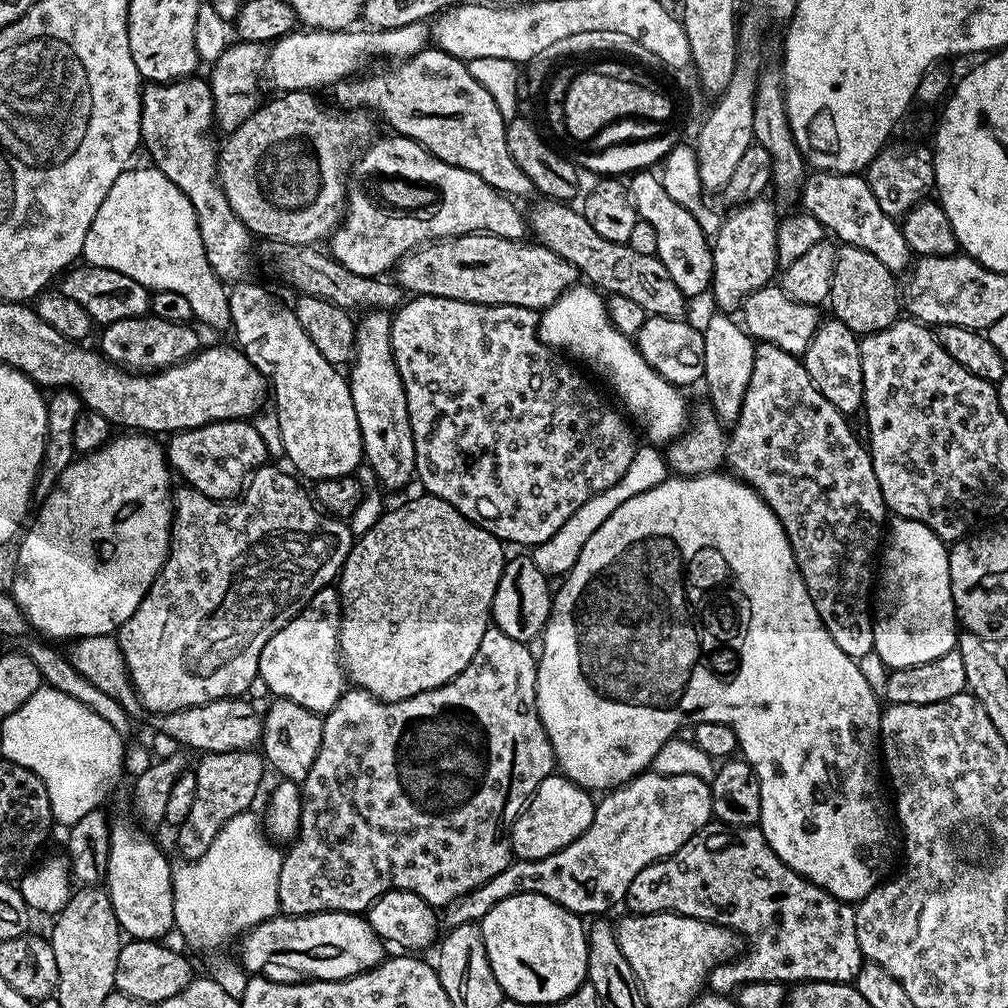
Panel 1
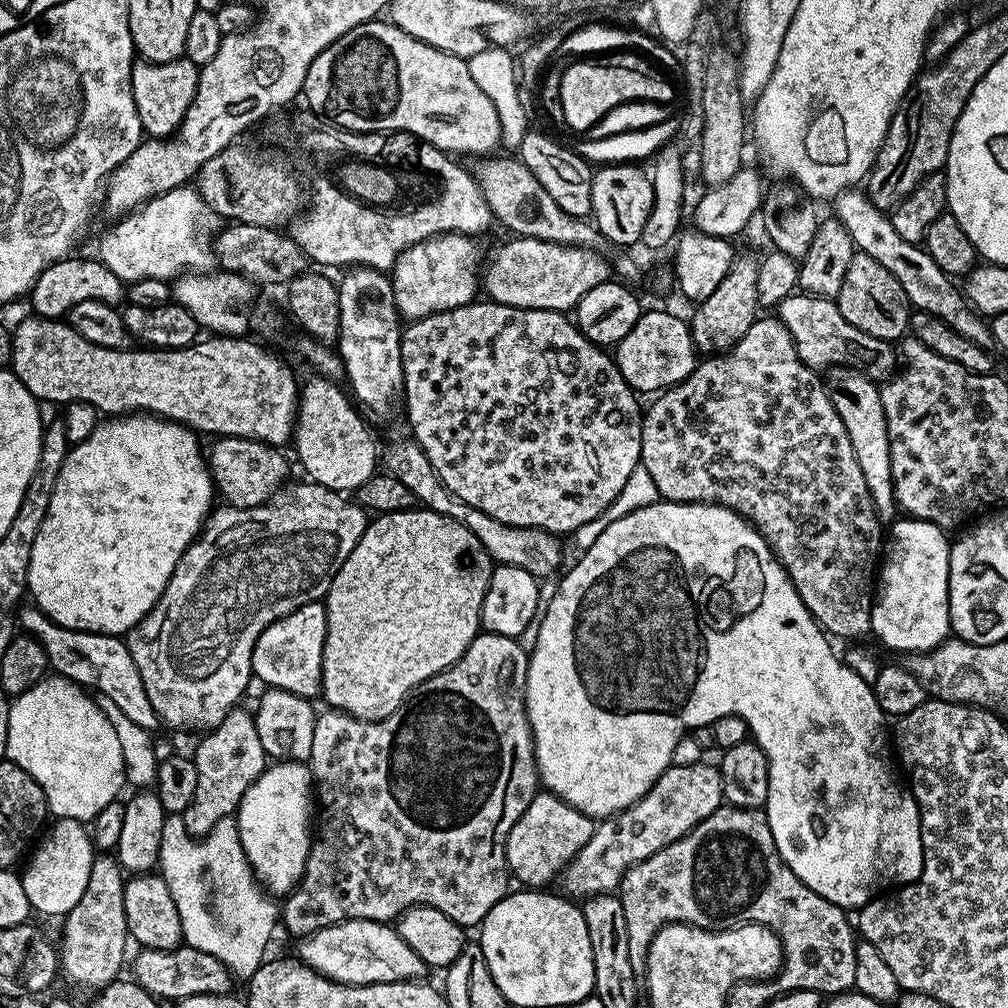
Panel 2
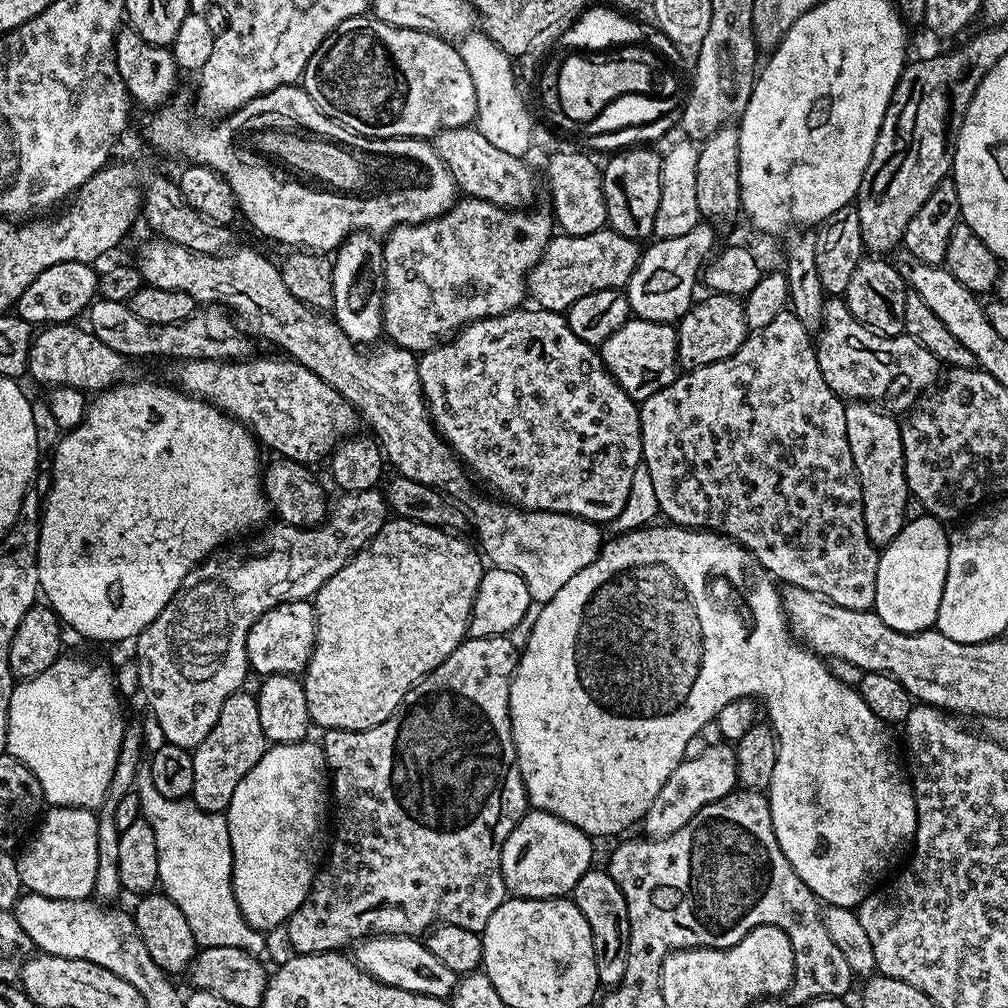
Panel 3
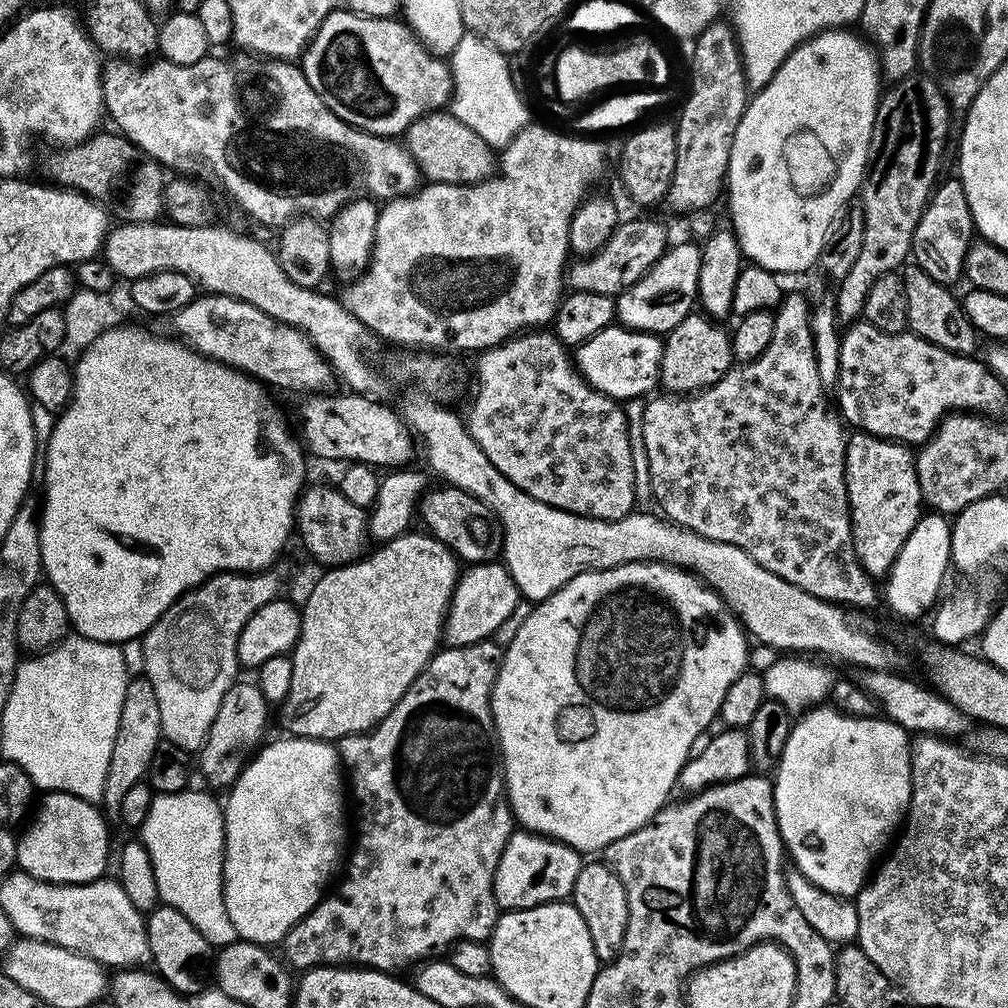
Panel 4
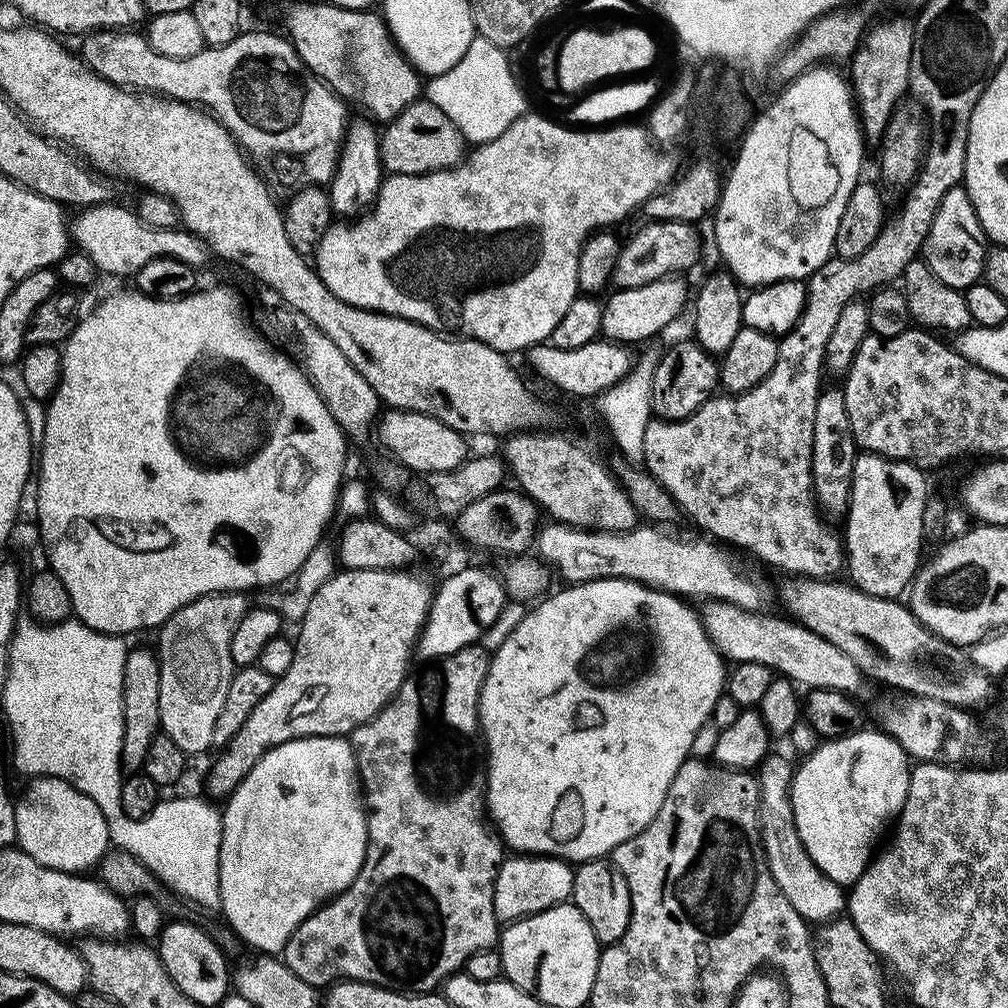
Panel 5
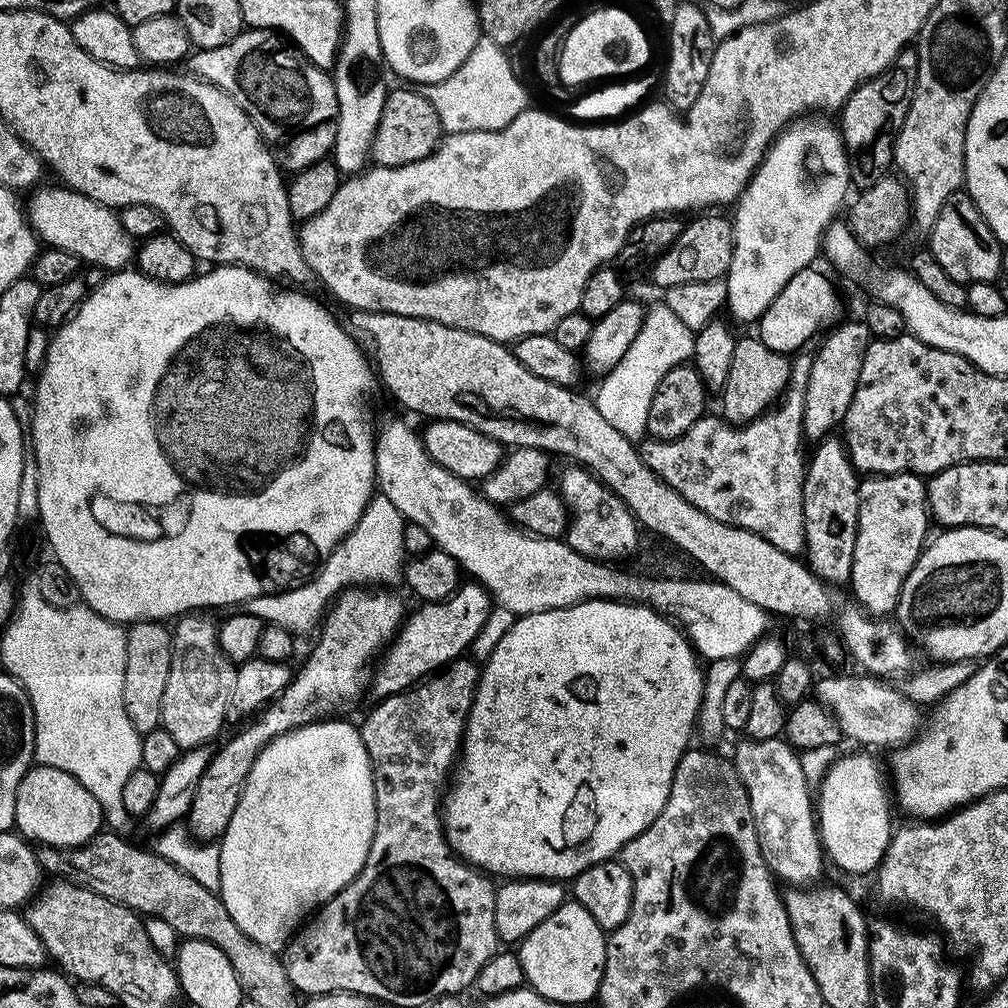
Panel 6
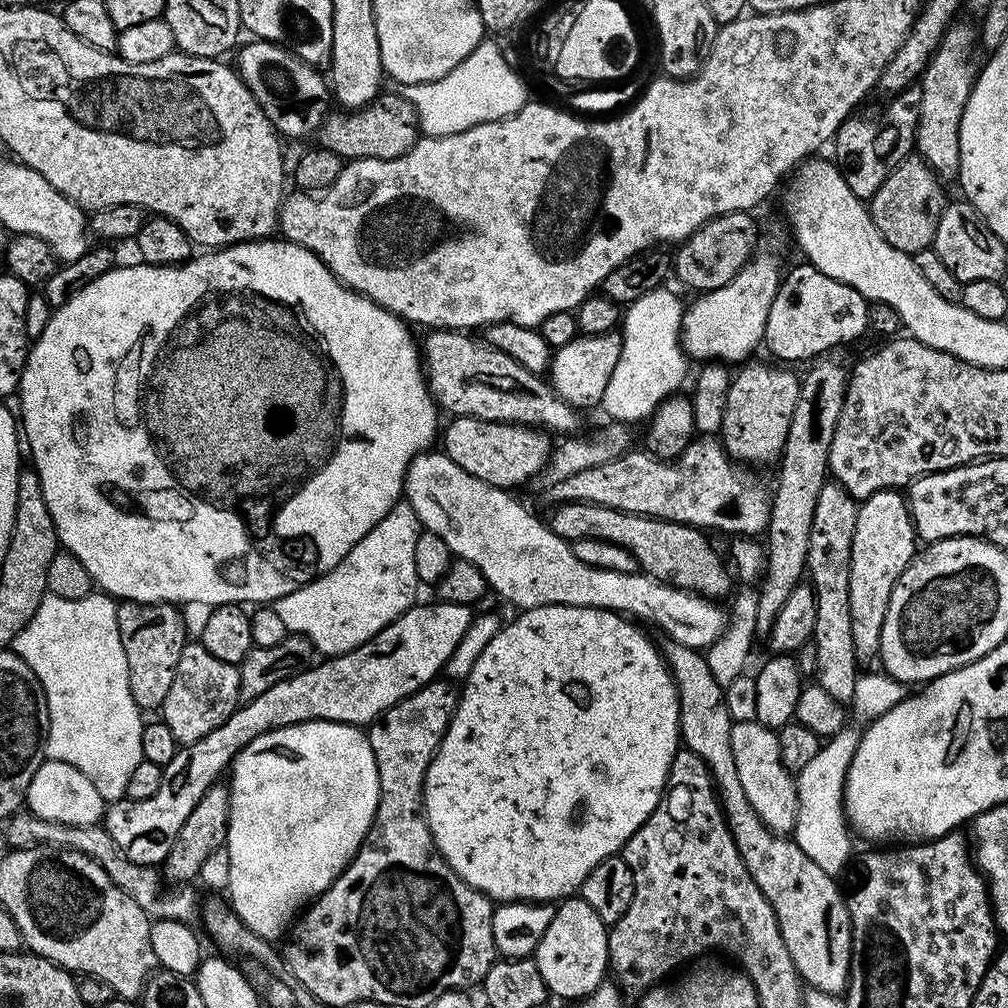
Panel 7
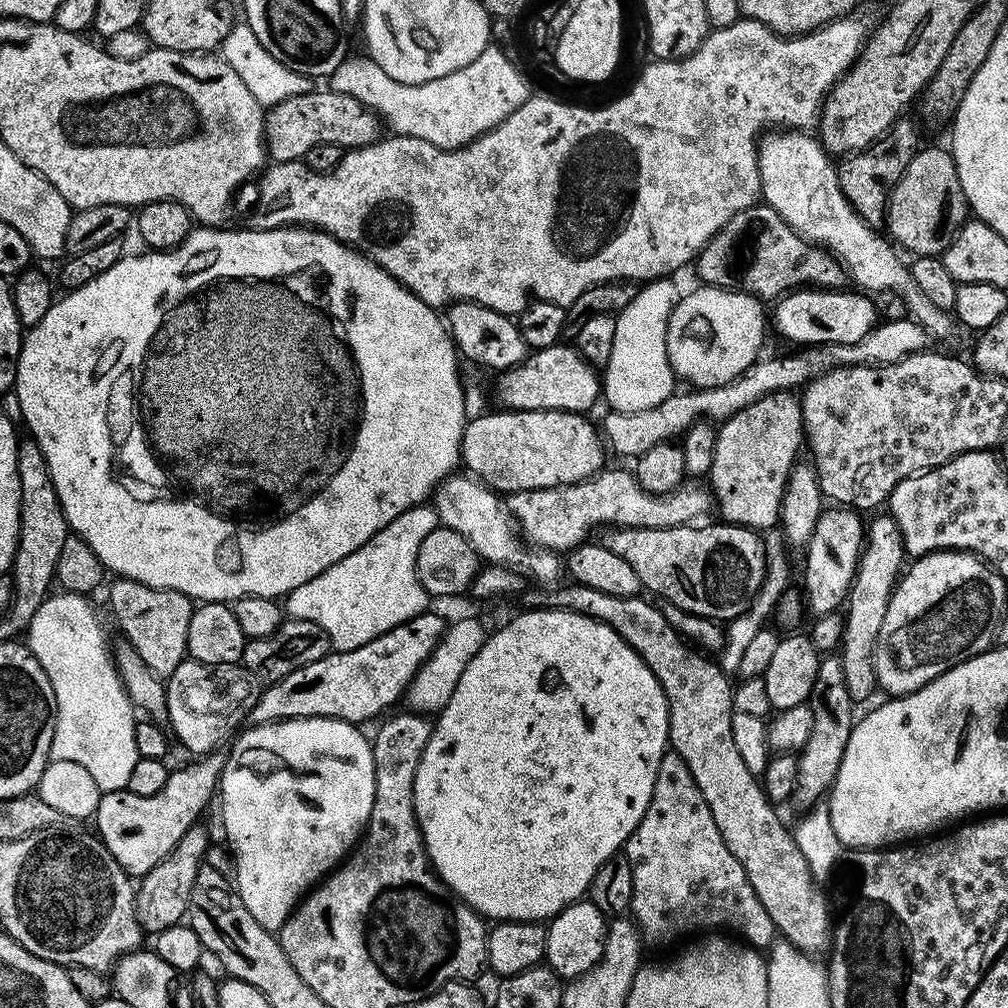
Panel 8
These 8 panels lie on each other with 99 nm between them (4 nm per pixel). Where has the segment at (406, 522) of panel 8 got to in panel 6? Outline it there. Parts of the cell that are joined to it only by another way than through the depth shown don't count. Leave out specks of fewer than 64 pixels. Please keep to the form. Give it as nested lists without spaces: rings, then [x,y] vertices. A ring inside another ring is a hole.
[[[373,495],[354,530],[350,530],[347,538],[315,569],[311,578],[286,592],[267,592],[265,596],[250,598],[244,601],[243,611],[254,614],[254,618],[265,624],[282,626],[282,630],[297,638],[303,638],[307,632],[315,633],[323,621],[324,613],[345,588],[396,586],[392,584],[401,583],[406,563],[403,546],[405,525],[404,515],[398,506],[394,506],[394,502],[390,502],[390,498]]]

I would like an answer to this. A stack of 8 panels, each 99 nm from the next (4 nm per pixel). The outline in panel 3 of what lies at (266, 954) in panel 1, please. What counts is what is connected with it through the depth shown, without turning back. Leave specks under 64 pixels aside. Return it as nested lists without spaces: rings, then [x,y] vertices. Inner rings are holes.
[[[369,936],[355,945],[354,959],[361,970],[370,973],[374,979],[395,988],[410,990],[414,994],[448,1000],[456,991],[458,973],[449,970],[440,959],[434,958],[427,943],[410,936]]]

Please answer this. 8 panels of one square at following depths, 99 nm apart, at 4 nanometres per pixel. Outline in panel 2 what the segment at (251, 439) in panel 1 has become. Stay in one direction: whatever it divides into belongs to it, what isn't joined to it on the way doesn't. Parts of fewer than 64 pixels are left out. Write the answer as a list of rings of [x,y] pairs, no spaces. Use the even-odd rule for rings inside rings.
[[[221,436],[211,441],[212,449],[207,449],[206,463],[215,487],[224,495],[223,503],[234,508],[253,508],[259,504],[267,504],[281,488],[285,487],[288,476],[288,460],[279,447],[264,444],[261,440],[251,440],[241,436]]]

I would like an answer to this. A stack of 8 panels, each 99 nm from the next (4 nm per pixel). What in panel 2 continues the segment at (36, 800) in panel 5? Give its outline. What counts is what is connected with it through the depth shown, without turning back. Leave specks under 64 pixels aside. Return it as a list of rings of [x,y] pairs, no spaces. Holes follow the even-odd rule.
[[[57,819],[52,829],[43,833],[34,851],[27,857],[28,865],[20,876],[22,890],[30,902],[33,913],[62,918],[78,904],[90,878],[90,866],[96,857],[89,829],[79,820]],[[49,831],[49,832],[48,832]],[[48,832],[48,833],[47,833]],[[41,843],[41,844],[40,844]],[[40,844],[40,845],[39,845]],[[33,855],[33,856],[32,856]],[[32,856],[32,857],[31,857]]]

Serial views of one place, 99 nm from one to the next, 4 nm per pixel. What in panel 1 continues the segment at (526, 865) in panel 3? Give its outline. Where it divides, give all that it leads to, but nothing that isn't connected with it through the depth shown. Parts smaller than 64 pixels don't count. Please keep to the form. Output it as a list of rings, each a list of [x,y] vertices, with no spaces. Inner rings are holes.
[[[563,774],[547,776],[534,790],[524,811],[512,823],[510,843],[513,853],[521,860],[541,860],[570,846],[570,842],[574,842],[574,838],[590,826],[596,806],[597,801],[589,789],[579,788]]]

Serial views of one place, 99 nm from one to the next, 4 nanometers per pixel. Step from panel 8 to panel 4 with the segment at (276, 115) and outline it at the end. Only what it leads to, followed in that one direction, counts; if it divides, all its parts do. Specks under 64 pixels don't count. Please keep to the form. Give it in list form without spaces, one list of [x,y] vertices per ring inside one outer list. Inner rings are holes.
[[[448,110],[428,112],[412,123],[406,133],[406,147],[421,173],[434,184],[477,184],[498,168],[494,149]]]

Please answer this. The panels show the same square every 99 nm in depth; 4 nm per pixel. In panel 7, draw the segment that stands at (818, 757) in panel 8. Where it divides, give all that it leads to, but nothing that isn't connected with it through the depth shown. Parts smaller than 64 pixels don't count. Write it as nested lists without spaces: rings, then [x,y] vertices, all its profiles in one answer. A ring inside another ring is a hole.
[[[826,482],[814,506],[814,522],[810,522],[810,546],[806,576],[816,594],[816,617],[812,643],[817,647],[815,683],[830,698],[849,702],[862,673],[862,665],[854,650],[854,633],[850,627],[850,550],[854,546],[854,522],[858,501],[835,482]]]

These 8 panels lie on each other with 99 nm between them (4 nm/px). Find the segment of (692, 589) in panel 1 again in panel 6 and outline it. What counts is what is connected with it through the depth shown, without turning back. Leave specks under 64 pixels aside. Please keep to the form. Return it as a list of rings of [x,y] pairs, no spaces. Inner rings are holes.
[[[584,600],[580,604],[568,604],[565,608],[555,608],[545,612],[531,612],[529,616],[519,617],[514,622],[514,626],[510,626],[510,630],[506,630],[502,642],[498,642],[498,647],[494,649],[494,654],[490,654],[490,658],[483,661],[480,669],[480,681],[476,687],[476,697],[472,703],[472,709],[468,711],[468,721],[464,727],[464,739],[458,763],[455,765],[454,775],[450,780],[450,787],[447,789],[446,795],[442,800],[444,834],[448,838],[449,846],[461,860],[465,860],[472,867],[480,869],[481,872],[489,873],[496,878],[571,882],[576,879],[578,874],[582,874],[582,870],[586,870],[603,860],[613,859],[625,844],[629,844],[638,834],[642,834],[642,830],[646,830],[650,826],[650,822],[654,822],[654,818],[658,818],[662,806],[666,806],[666,798],[670,794],[674,770],[678,766],[682,754],[688,751],[690,747],[688,739],[691,736],[693,739],[696,716],[700,713],[700,703],[702,701],[704,701],[704,668],[698,659],[696,649],[688,643],[688,637],[684,635],[683,631],[673,621],[660,612],[649,608],[646,604],[634,604],[626,600]],[[852,750],[849,756],[841,755],[828,768],[827,772],[818,784],[818,791],[814,796],[815,821],[820,837],[820,847],[827,859],[832,860],[844,872],[853,872],[860,876],[863,872],[875,873],[880,866],[880,860],[884,857],[884,851],[892,841],[894,823],[892,824],[892,812],[888,809],[888,796],[890,800],[890,788],[884,785],[884,772],[880,764],[871,756],[868,750]]]

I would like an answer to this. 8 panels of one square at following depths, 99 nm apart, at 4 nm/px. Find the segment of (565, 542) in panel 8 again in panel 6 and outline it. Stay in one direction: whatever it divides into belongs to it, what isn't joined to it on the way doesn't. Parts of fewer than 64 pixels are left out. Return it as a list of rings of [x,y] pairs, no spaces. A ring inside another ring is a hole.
[[[796,354],[791,357],[792,373],[788,379],[788,387],[785,388],[782,399],[775,406],[768,409],[763,416],[756,420],[750,420],[743,426],[737,426],[728,423],[727,420],[719,415],[705,414],[698,422],[694,422],[694,426],[690,426],[690,430],[686,430],[686,434],[677,440],[653,440],[645,439],[645,444],[639,445],[640,457],[642,462],[646,462],[646,466],[650,466],[650,470],[656,472],[656,477],[666,481],[670,486],[674,486],[674,490],[678,490],[678,494],[682,494],[682,498],[686,498],[686,502],[690,502],[690,506],[698,506],[698,510],[702,510],[702,514],[710,514],[710,518],[718,518],[718,522],[729,524],[730,526],[738,526],[750,530],[754,534],[758,534],[762,538],[766,538],[766,542],[770,542],[770,546],[778,546],[778,550],[782,550],[786,554],[799,557],[805,551],[804,546],[804,511],[802,510],[802,490],[804,489],[804,469],[806,467],[806,452],[800,449],[800,443],[805,443],[804,435],[804,403],[806,402],[806,382],[810,382],[810,366],[812,365],[812,356],[806,354]]]

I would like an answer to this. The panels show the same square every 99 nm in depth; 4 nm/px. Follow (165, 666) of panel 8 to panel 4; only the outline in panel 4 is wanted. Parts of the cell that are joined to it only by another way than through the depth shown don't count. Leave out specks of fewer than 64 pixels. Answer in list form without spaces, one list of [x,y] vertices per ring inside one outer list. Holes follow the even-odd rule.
[[[146,678],[129,679],[126,686],[126,698],[122,698],[122,718],[118,718],[118,734],[114,738],[114,754],[110,754],[110,770],[106,774],[106,786],[102,808],[105,813],[119,813],[122,797],[135,784],[147,777],[150,758],[162,742],[158,698],[154,695],[154,686]]]

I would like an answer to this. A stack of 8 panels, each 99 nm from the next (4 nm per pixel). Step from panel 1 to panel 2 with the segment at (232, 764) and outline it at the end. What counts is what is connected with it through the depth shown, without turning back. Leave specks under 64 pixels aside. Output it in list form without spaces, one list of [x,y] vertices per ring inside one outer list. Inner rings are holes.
[[[233,706],[225,712],[224,717],[222,718],[222,722],[218,725],[215,725],[211,729],[212,732],[208,737],[205,738],[204,741],[201,742],[200,745],[197,746],[196,752],[194,751],[194,759],[196,761],[196,765],[198,766],[198,790],[194,790],[194,802],[190,802],[190,806],[185,812],[182,814],[184,825],[186,826],[186,830],[188,831],[188,835],[195,836],[197,838],[205,836],[206,834],[210,834],[210,830],[214,826],[218,826],[218,822],[222,822],[222,818],[226,818],[227,816],[232,816],[235,813],[236,809],[240,806],[240,800],[246,794],[246,790],[250,790],[250,786],[253,784],[255,780],[262,773],[264,773],[264,769],[266,767],[266,757],[264,755],[264,751],[262,750],[262,742],[258,739],[258,730],[256,729],[256,718],[255,715],[251,711],[248,712],[244,709],[244,706]]]

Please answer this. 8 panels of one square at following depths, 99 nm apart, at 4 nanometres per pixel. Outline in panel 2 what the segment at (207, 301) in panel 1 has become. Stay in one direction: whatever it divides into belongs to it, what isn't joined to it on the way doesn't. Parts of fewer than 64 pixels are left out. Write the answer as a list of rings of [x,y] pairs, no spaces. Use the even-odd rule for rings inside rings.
[[[184,185],[163,192],[115,224],[101,238],[98,258],[122,282],[146,278],[169,281],[187,271],[209,273],[217,265],[213,238],[224,222],[195,187]]]

